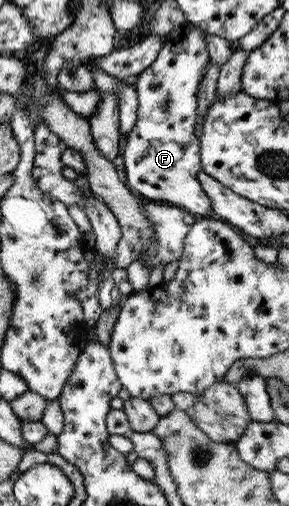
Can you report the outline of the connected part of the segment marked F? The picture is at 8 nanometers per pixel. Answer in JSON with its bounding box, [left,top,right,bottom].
[118,22,212,219]

